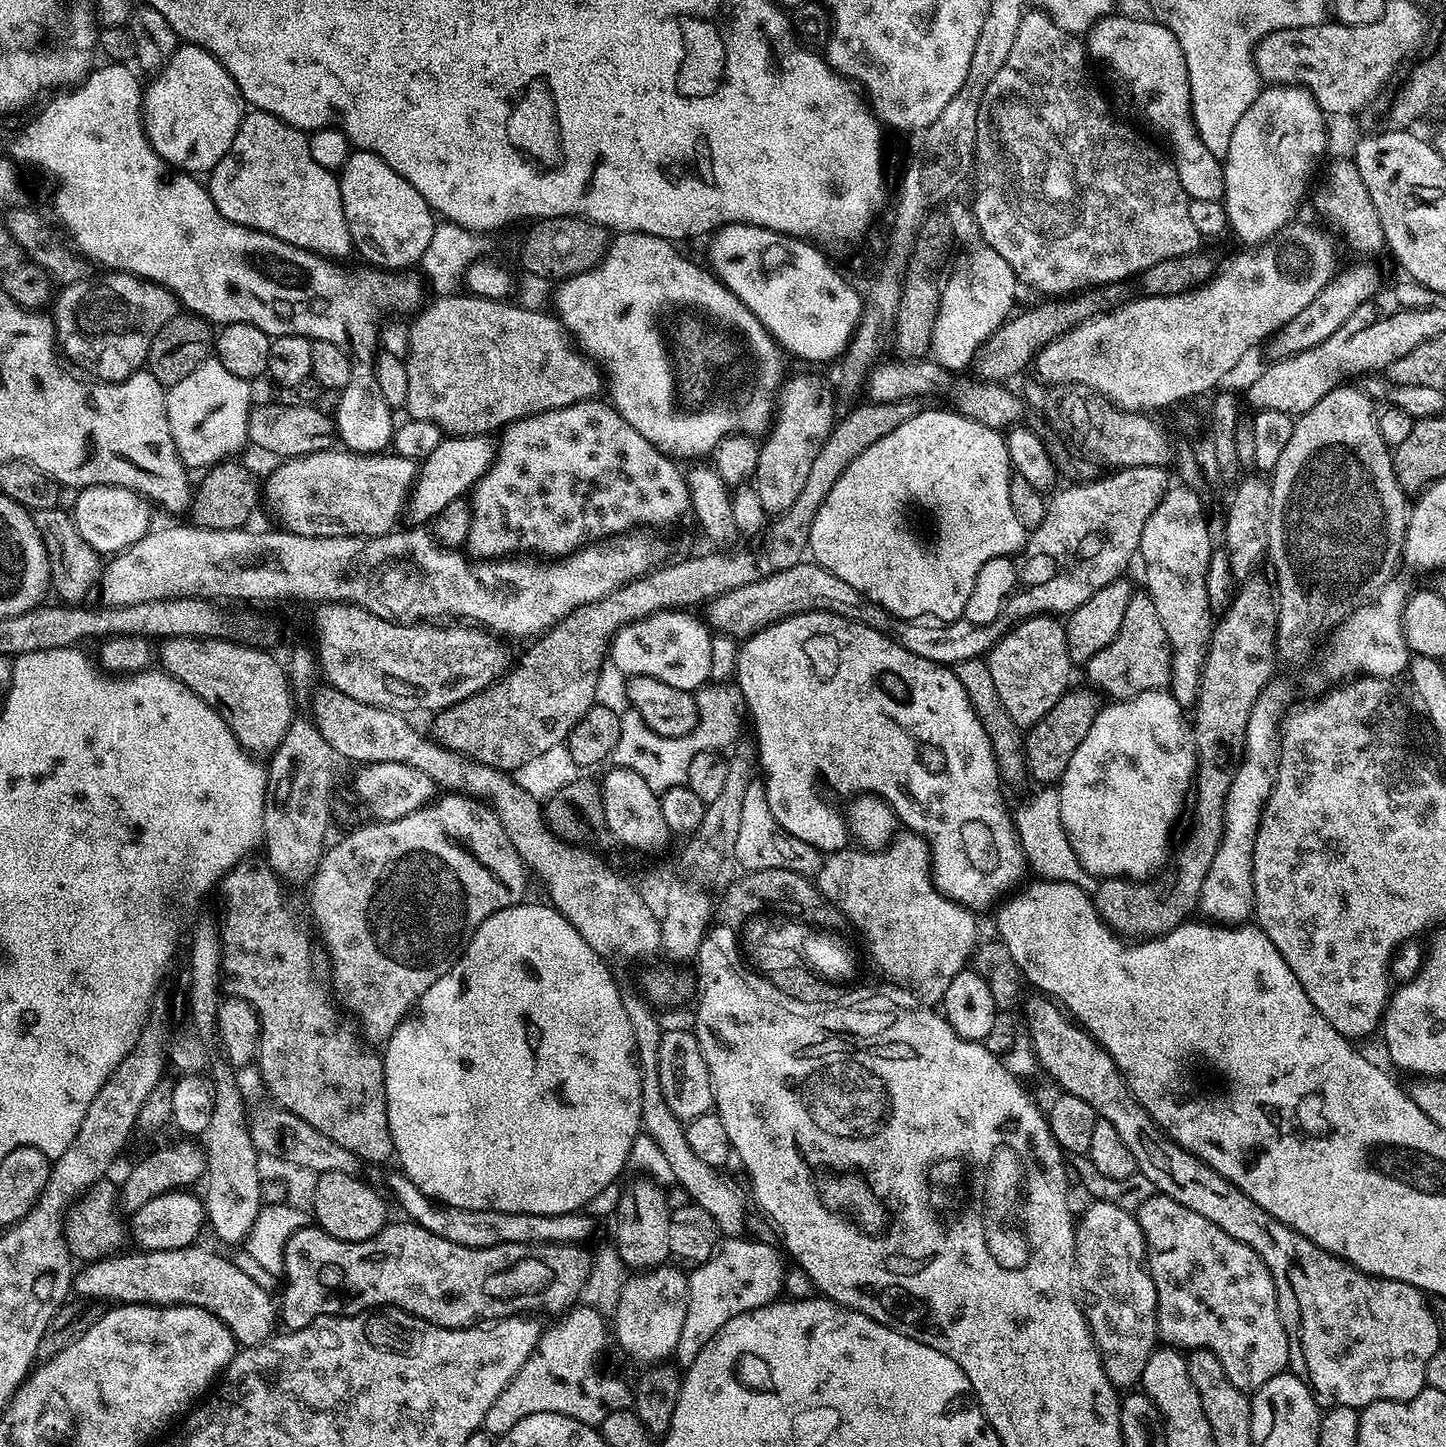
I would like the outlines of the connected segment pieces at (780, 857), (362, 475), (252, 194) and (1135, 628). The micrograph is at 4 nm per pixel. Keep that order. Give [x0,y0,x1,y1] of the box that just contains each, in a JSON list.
[[736,778,825,878],[266,450,418,536],[206,110,354,262],[1086,594,1172,701]]

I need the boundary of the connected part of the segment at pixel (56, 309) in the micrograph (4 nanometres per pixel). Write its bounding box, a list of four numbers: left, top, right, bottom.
[50,270,178,382]

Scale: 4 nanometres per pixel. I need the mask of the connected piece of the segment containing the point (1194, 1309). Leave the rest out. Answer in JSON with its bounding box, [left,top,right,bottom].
[1134,1194,1288,1393]

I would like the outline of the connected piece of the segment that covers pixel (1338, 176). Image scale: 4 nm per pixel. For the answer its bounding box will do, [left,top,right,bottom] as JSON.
[1316,159,1385,252]

